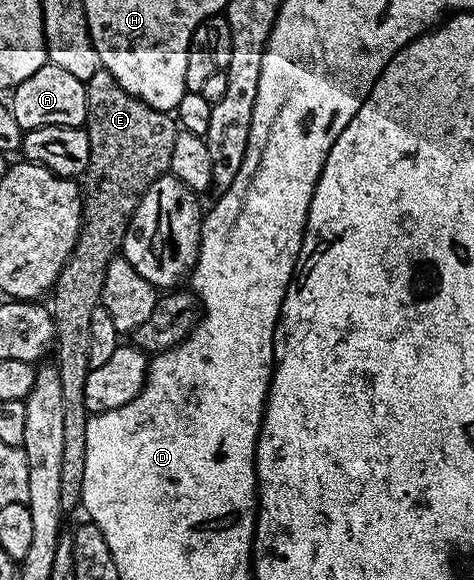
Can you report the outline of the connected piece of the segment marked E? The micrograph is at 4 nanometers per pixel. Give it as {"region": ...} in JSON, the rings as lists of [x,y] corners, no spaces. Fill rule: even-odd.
{"region":[[[103,69],[94,73],[86,81],[88,96],[88,122],[86,130],[90,137],[90,165],[82,176],[82,194],[84,196],[84,218],[80,225],[80,236],[64,263],[62,273],[56,278],[56,285],[50,292],[50,310],[56,326],[54,340],[54,365],[62,381],[62,417],[64,418],[64,440],[62,440],[62,503],[72,509],[80,503],[82,477],[86,477],[86,425],[90,412],[86,409],[86,377],[92,370],[90,365],[90,320],[94,309],[101,306],[102,285],[106,282],[106,265],[121,254],[124,238],[132,220],[132,214],[138,209],[146,189],[158,177],[169,174],[170,156],[174,154],[174,137],[178,123],[169,112],[159,111],[146,105],[138,97],[126,93],[118,81]]]}

